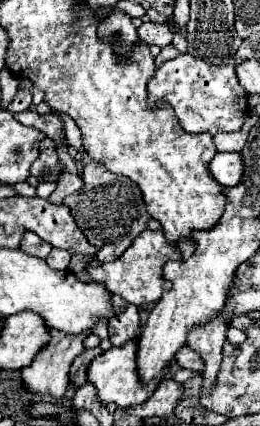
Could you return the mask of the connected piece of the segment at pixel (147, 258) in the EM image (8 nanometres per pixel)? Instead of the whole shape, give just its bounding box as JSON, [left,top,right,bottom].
[97,229,175,305]

